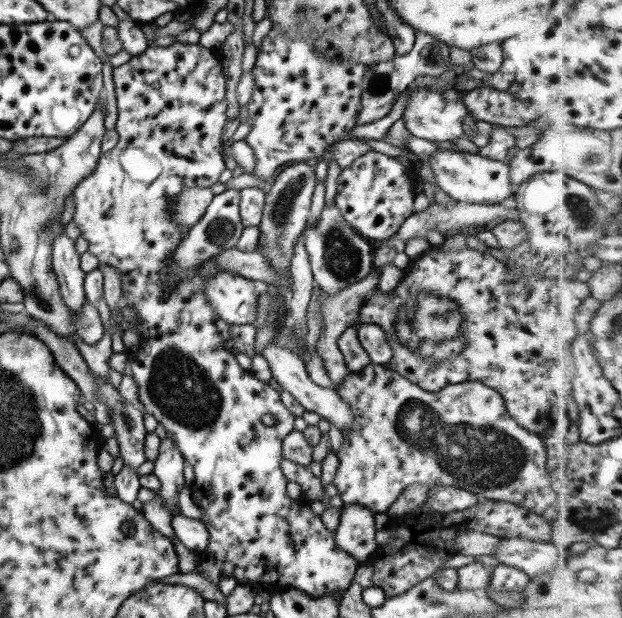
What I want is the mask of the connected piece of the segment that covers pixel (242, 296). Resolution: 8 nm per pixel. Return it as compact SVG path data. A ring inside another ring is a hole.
M219 271L205 279L209 304L231 327L253 325L260 292L260 284L230 271Z

